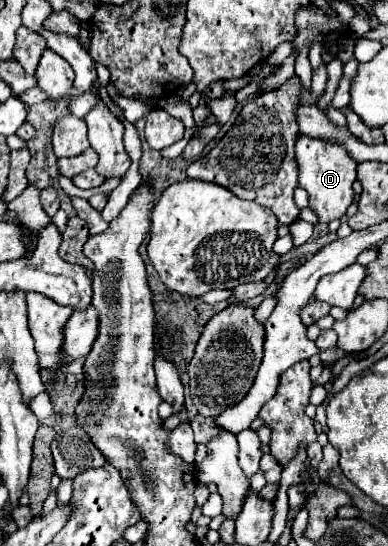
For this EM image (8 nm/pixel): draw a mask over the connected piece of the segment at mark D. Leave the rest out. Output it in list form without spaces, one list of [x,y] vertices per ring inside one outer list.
[[[302,134],[296,140],[296,160],[300,166],[298,184],[308,192],[310,210],[318,216],[318,224],[330,224],[332,220],[340,220],[346,214],[348,206],[354,202],[352,184],[356,180],[356,162],[342,146],[334,142],[312,140]]]

